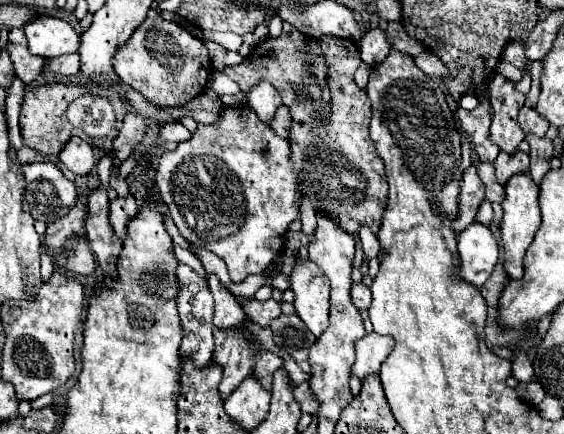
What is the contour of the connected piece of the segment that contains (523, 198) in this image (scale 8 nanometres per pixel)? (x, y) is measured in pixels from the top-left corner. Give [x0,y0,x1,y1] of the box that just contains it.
[501,173,541,279]

